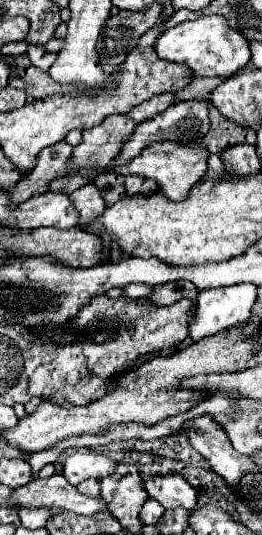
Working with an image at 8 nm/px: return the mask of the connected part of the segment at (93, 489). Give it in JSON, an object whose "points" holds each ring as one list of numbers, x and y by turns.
{"points":[[85,480,83,484,77,486,77,490,85,496,91,496,91,498,99,498,99,480]]}

